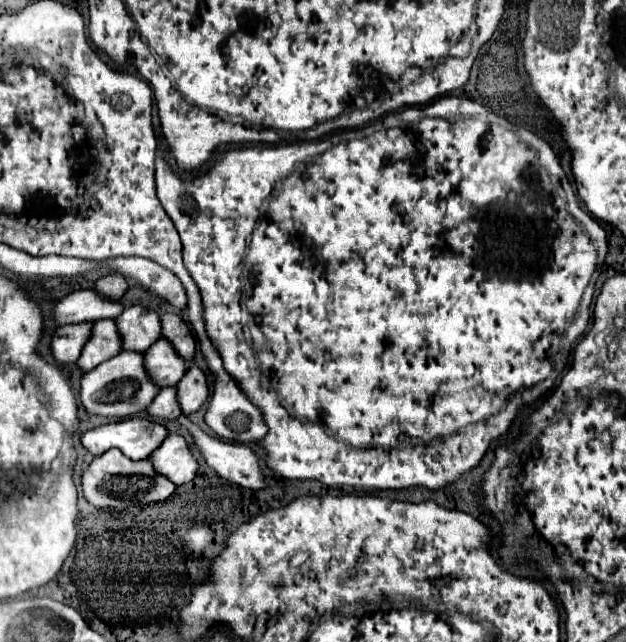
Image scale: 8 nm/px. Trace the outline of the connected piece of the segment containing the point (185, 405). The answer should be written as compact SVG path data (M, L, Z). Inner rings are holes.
M192 366L190 372L186 372L186 376L178 382L178 400L182 404L182 412L190 414L200 410L208 396L210 396L208 376L198 366Z

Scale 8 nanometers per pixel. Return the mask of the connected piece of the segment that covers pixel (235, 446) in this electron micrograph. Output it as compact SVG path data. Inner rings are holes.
M180 416L178 420L192 432L206 464L220 478L230 480L250 490L262 490L266 486L266 478L262 476L260 458L248 444L212 438L204 434L196 424L192 424L186 416Z

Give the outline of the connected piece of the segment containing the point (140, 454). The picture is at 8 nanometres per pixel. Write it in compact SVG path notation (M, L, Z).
M134 416L84 432L82 444L94 456L100 456L110 448L118 448L130 460L142 460L148 458L156 448L160 448L166 436L166 426L148 418Z

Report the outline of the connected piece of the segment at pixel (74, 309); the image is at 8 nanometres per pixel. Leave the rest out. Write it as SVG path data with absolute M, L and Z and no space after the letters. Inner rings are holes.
M78 290L62 298L54 310L54 320L58 326L78 324L100 318L116 318L124 310L120 300L106 298L96 290Z

